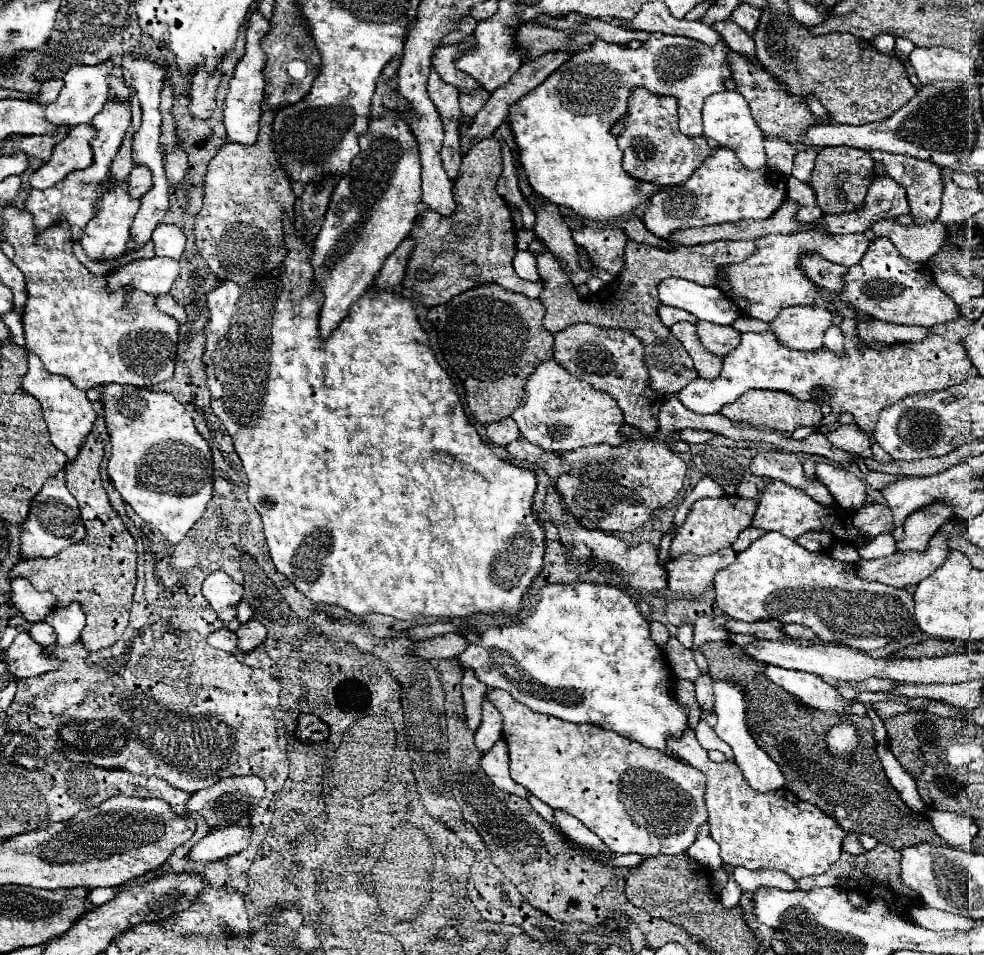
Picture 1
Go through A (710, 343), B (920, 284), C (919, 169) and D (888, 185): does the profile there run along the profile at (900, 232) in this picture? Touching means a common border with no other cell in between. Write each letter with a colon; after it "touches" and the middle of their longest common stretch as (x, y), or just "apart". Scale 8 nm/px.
A: apart
B: touches (899, 251)
C: touches (924, 224)
D: touches (883, 218)

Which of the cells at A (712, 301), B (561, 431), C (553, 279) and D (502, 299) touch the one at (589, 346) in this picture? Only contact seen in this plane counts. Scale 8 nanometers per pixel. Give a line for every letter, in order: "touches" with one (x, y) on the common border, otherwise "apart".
A: apart
B: touches (591, 387)
C: touches (621, 330)
D: touches (553, 345)

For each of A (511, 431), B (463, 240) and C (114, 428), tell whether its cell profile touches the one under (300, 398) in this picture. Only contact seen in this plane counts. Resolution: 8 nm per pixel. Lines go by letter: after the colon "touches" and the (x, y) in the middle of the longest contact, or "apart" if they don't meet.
A: touches (487, 443)
B: touches (408, 297)
C: touches (195, 426)

